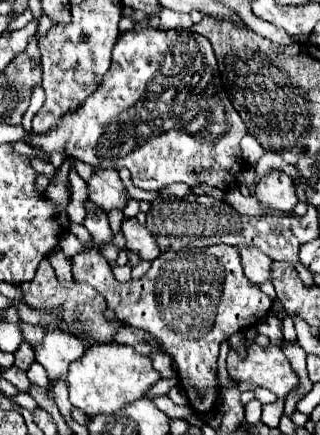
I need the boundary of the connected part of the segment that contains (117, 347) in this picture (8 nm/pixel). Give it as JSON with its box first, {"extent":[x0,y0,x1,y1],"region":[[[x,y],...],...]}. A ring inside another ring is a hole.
{"extent":[69,344,159,414],"region":[[[93,344],[85,354],[69,366],[69,400],[85,414],[115,414],[121,406],[143,398],[145,392],[159,380],[159,372],[153,368],[149,356],[137,354],[131,346],[123,344]]]}

